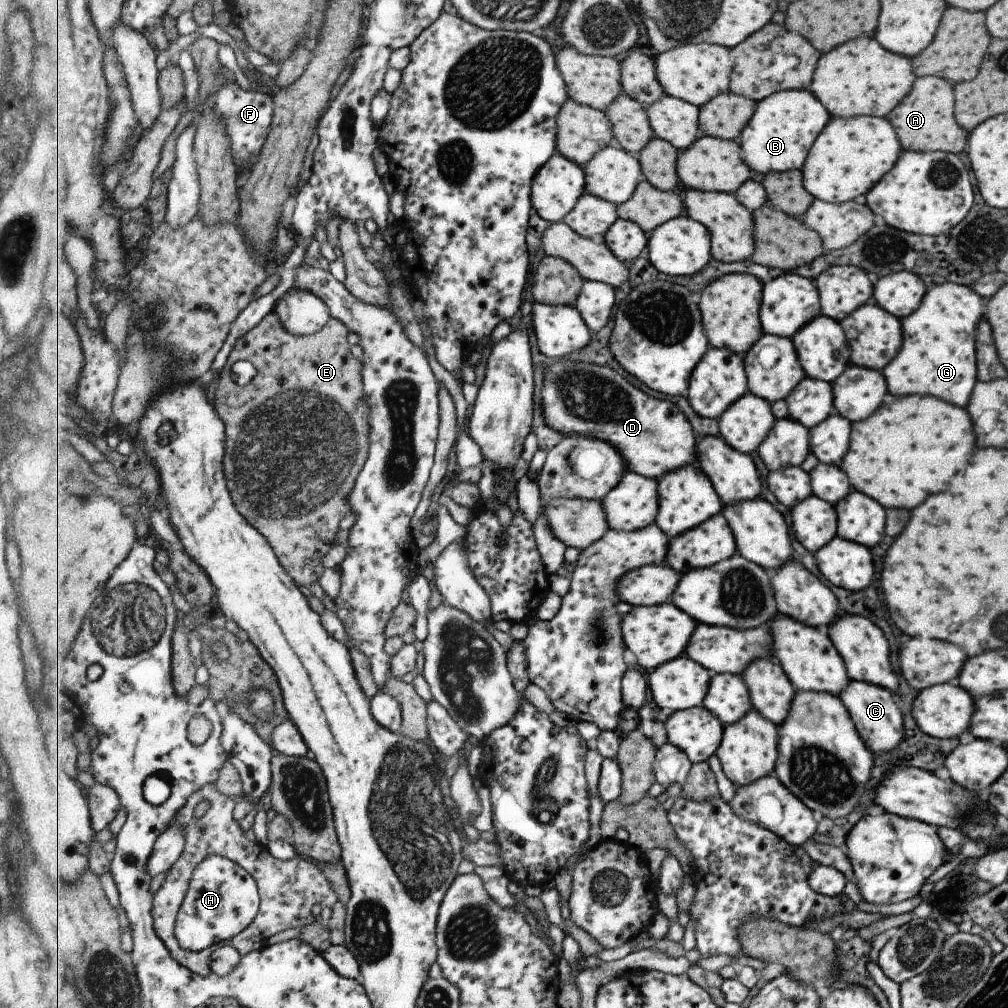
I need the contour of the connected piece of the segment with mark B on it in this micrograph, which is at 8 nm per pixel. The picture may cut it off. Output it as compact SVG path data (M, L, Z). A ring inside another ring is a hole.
M786 90L758 102L750 123L739 135L743 160L759 174L802 170L819 131L830 119L826 107L810 90Z

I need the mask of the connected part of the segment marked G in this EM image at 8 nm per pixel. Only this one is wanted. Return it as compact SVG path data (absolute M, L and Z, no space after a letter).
M952 280L931 285L926 289L916 309L899 320L902 334L899 350L896 356L880 370L889 396L891 394L893 396L927 394L927 396L941 398L959 408L967 404L977 372L974 336L978 320L983 319L980 299L981 297L975 294L969 286L955 284Z

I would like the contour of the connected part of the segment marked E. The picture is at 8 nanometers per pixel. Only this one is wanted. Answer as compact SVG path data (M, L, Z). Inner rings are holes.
M271 310L255 327L249 332L241 336L237 340L237 344L233 347L224 368L221 370L220 383L216 390L216 396L213 400L214 405L218 408L219 414L226 422L226 479L230 488L235 506L239 512L254 526L262 531L263 536L274 547L275 554L287 572L296 580L298 585L306 589L313 582L317 582L323 574L323 566L321 560L325 558L325 554L335 545L335 536L339 532L341 520L352 512L350 505L350 494L353 492L355 483L358 481L359 473L366 465L369 448L370 448L370 430L369 408L366 403L366 394L364 393L364 376L363 363L353 354L351 354L351 346L349 346L350 330L344 322L338 318L331 317L331 320L325 325L325 328L319 330L318 333L299 336L291 334L290 331L283 326L277 313ZM239 360L250 361L256 369L256 375L246 385L235 384L235 380L231 378L231 368L235 362Z

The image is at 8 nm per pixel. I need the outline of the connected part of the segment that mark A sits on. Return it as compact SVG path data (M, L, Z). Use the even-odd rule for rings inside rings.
M933 75L916 77L907 94L887 113L885 118L893 127L902 150L941 151L956 155L965 150L968 132L955 122L951 84Z

